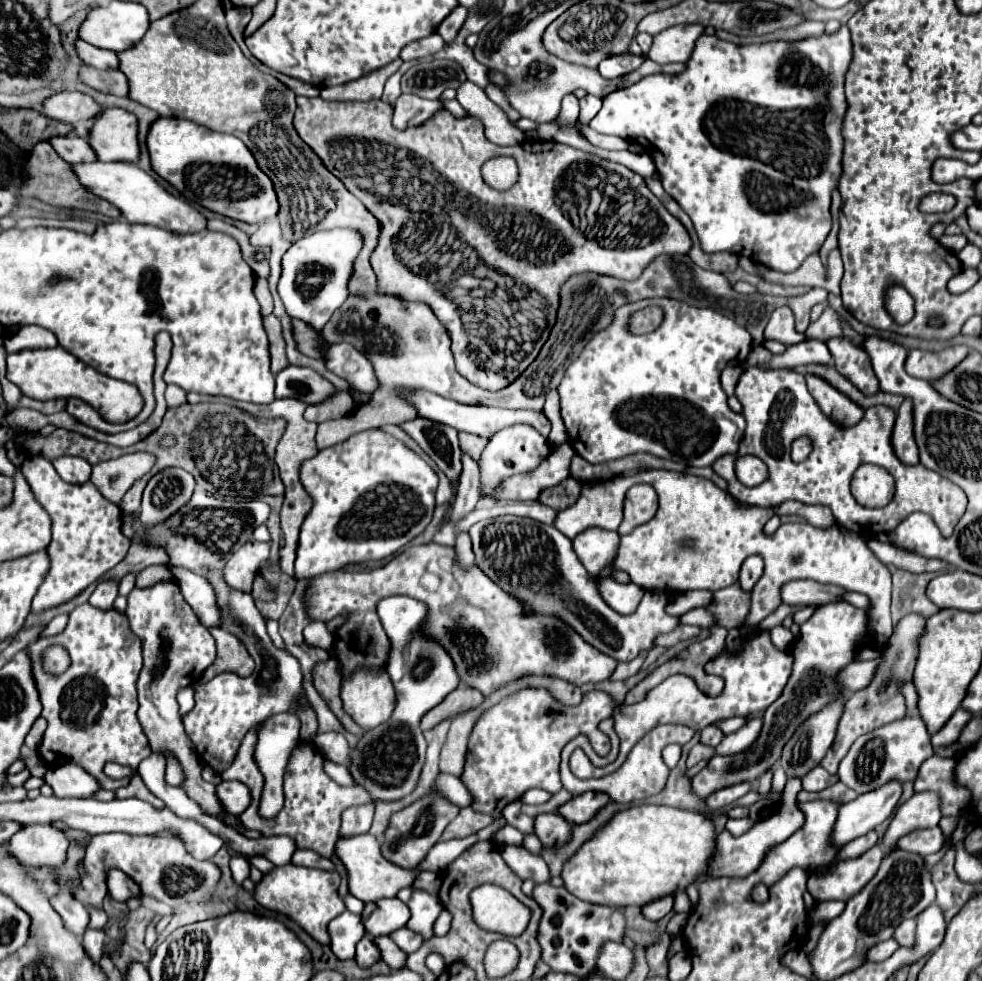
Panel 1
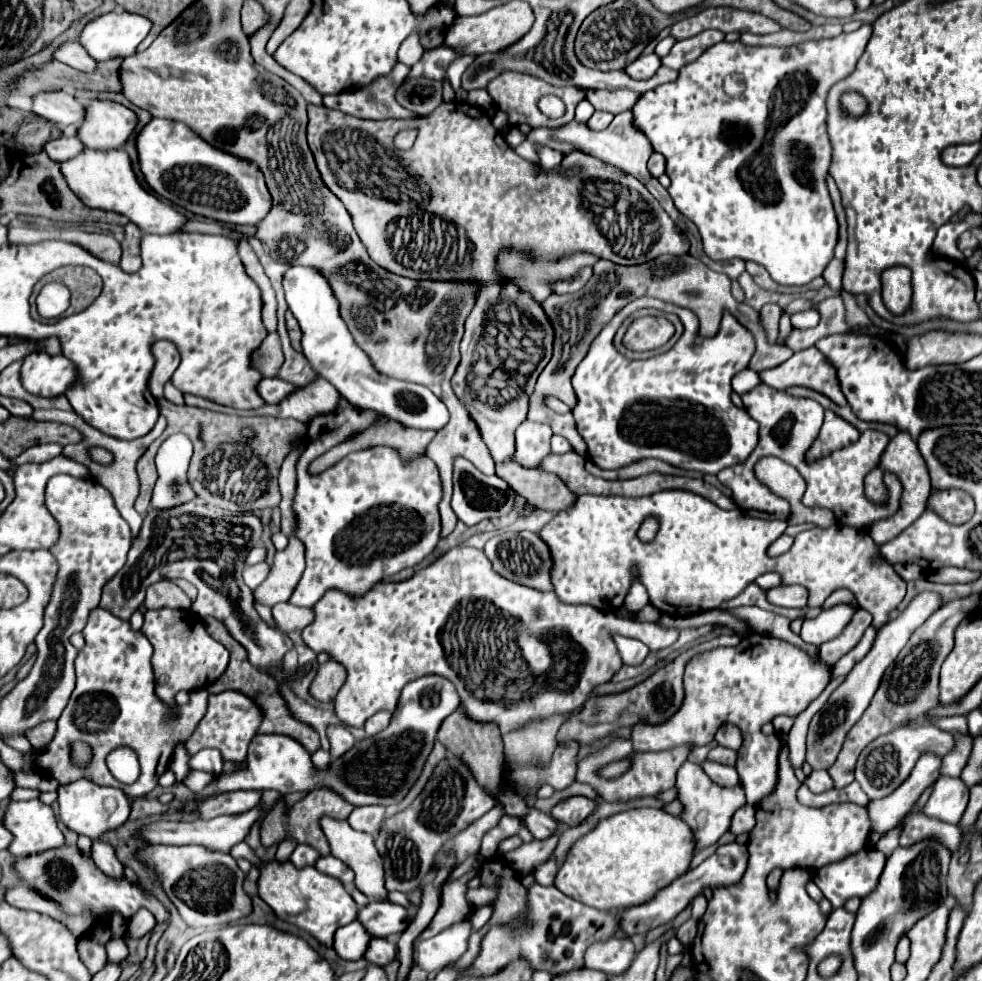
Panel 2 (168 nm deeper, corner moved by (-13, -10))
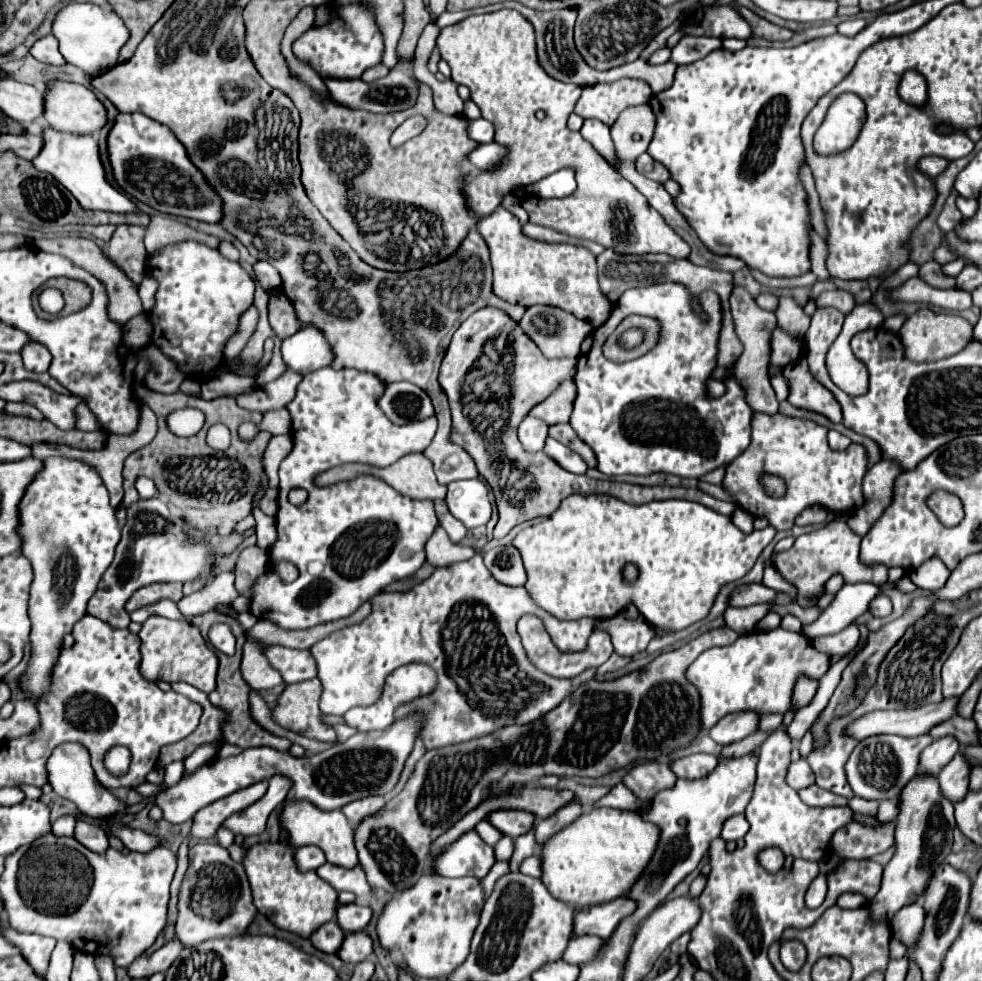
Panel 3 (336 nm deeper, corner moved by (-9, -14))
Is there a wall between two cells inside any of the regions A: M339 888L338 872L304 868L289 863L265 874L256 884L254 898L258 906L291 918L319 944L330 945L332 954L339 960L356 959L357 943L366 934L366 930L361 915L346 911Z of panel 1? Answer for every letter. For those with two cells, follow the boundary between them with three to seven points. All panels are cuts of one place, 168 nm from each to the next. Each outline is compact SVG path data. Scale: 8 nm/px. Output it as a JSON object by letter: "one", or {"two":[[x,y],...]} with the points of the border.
{"A":{"two":[[345,911],[337,915],[327,925],[330,944]]}}

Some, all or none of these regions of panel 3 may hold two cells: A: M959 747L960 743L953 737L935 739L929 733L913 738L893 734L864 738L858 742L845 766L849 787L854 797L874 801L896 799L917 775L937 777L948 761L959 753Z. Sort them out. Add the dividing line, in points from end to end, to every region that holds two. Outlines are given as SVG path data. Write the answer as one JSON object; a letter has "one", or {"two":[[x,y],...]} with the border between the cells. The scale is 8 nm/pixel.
{"A":{"two":[[934,738],[918,756],[917,774]]}}

